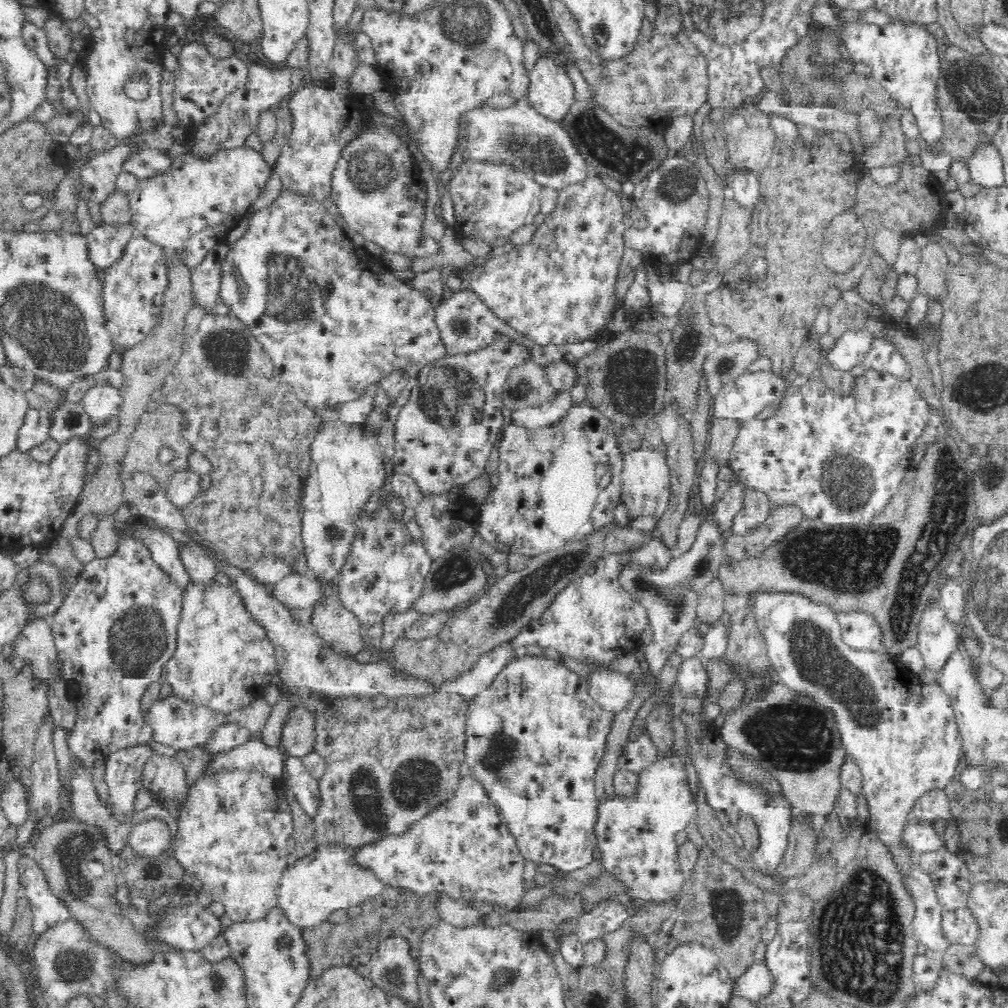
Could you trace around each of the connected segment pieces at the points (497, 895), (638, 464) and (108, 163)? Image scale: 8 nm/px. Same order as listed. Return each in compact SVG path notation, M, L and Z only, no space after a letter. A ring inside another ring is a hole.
M472 775L463 778L462 782L459 782L458 790L455 790L446 802L440 803L430 814L418 819L406 834L381 838L378 842L358 848L352 855L352 860L356 866L374 874L392 895L410 892L422 898L430 892L442 892L452 898L465 900L468 904L475 899L486 900L495 908L503 908L504 911L510 912L519 907L527 887L527 883L522 878L526 859L520 853L516 837L502 821L484 785Z
M647 446L622 454L621 502L630 516L644 515L656 522L670 498L669 468L663 454Z
M133 144L103 150L95 154L81 168L83 197L87 201L104 202L115 192L115 183L121 170L121 162L134 151Z

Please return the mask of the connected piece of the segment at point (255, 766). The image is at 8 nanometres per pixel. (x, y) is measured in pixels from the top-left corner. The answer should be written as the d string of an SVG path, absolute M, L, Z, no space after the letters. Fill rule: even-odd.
M255 735L230 752L215 753L206 773L242 769L261 772L279 781L284 775L283 753L278 746L267 745Z

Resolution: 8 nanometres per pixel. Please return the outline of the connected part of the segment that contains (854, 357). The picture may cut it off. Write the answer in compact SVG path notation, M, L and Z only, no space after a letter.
M848 329L835 340L832 350L825 354L824 359L835 370L850 372L861 365L866 353L872 348L873 335L866 331Z

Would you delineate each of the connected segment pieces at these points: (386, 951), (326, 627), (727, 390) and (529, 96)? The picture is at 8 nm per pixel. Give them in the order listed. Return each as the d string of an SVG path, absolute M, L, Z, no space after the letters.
M392 936L382 942L378 954L370 955L369 977L372 982L388 994L409 1000L413 1006L421 1005L416 982L419 971L410 954L410 942L404 936Z
M336 582L320 584L327 590L327 600L314 608L308 623L336 652L354 657L364 650L365 628L339 601Z
M747 370L741 375L728 380L719 391L714 392L711 406L711 416L720 420L747 421L773 403L778 403L788 387L785 376L774 374L771 370L752 372Z
M542 55L529 72L529 80L525 94L528 105L547 120L564 121L576 102L574 84L568 74L556 67L552 59Z

